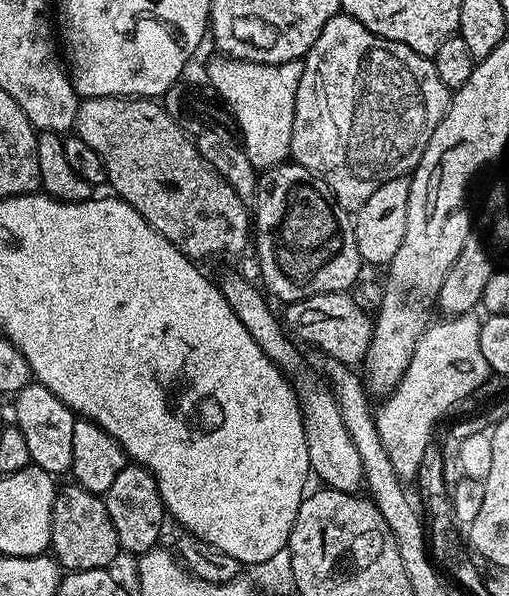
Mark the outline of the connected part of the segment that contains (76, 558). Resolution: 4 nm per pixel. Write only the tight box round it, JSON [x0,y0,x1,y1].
[50,483,120,570]

